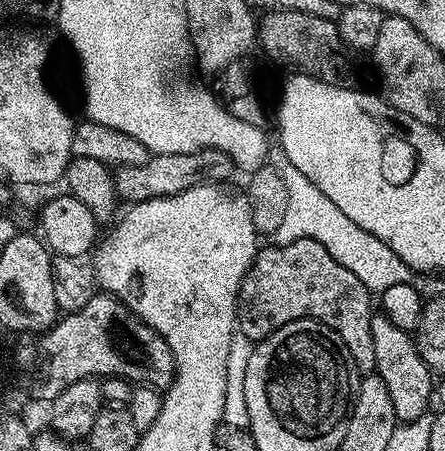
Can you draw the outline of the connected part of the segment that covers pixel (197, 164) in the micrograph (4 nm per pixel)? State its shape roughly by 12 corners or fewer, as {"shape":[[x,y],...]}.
{"shape":[[223,150],[150,155],[115,172],[122,201],[229,182]]}

